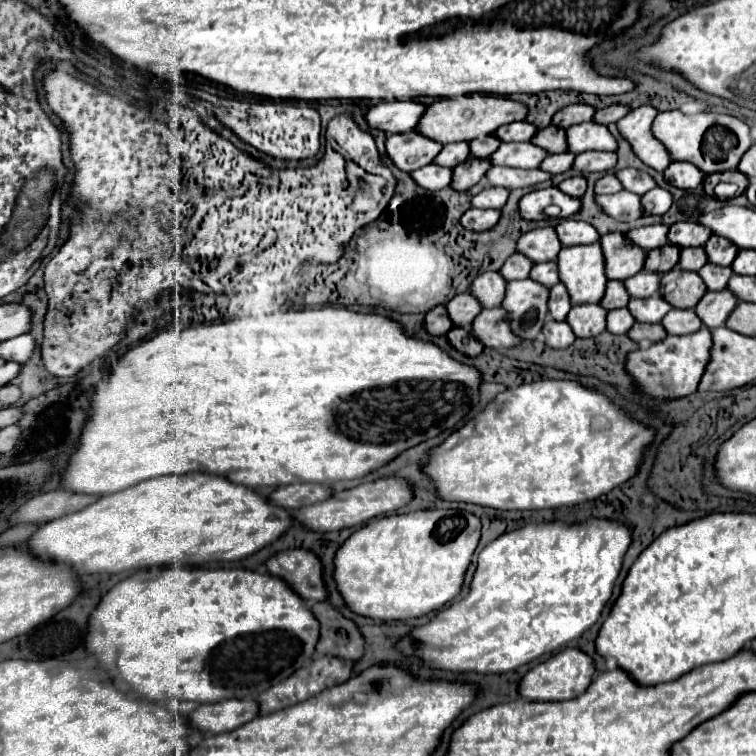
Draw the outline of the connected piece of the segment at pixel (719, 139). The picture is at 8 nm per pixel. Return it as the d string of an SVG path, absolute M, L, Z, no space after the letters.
M678 109L664 111L664 113L658 113L652 129L654 129L654 135L662 143L666 143L674 161L690 161L706 175L736 169L742 155L752 145L750 127L738 117L728 117L728 115L720 115L720 113L684 115Z

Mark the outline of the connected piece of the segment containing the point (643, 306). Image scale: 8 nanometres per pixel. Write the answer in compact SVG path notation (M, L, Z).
M658 293L658 295L652 295L650 299L632 297L628 303L628 309L634 315L634 319L640 323L660 323L664 315L672 309L672 305Z

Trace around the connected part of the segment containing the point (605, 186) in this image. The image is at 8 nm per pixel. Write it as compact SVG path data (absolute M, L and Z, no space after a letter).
M606 173L602 179L596 181L596 193L618 193L622 191L622 183L618 181L618 177L614 173Z

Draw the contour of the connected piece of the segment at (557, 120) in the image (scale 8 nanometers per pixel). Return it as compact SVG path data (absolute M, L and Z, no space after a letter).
M576 103L576 105L568 105L564 109L560 109L554 117L552 117L552 125L558 125L562 129L568 129L570 125L576 125L576 123L584 123L584 121L590 121L594 117L596 109L592 105L586 105L586 103Z

